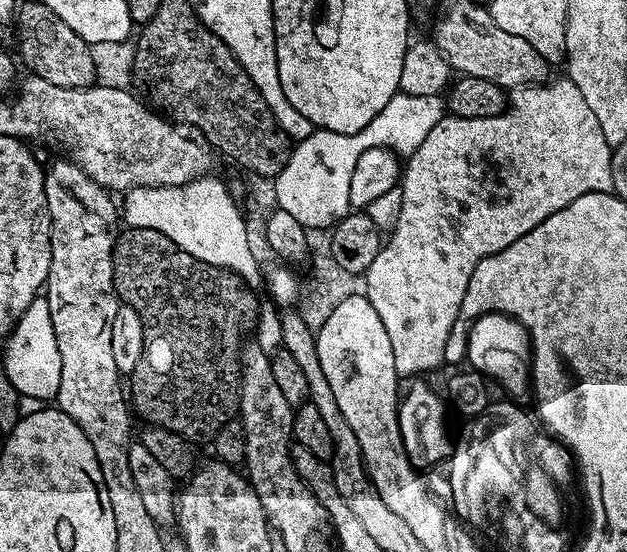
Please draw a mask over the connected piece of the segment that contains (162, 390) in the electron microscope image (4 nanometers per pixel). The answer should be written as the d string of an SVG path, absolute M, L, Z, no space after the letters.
M127 227L126 230L116 238L115 240L115 252L113 253L113 281L115 282L115 294L119 296L120 300L126 306L131 307L137 313L137 317L141 317L141 325L143 326L143 336L145 337L145 345L143 346L143 352L141 353L141 361L137 361L137 369L135 371L130 372L129 379L131 379L131 387L129 383L129 399L133 404L134 410L137 412L139 410L139 415L152 427L163 427L165 430L172 431L175 435L179 435L181 438L186 439L188 441L196 441L195 439L207 439L210 440L212 437L219 434L220 431L224 430L228 426L227 418L234 416L236 412L239 410L239 356L243 353L243 348L245 346L245 338L243 339L243 335L247 335L251 330L255 327L255 322L259 319L259 299L255 296L256 292L252 290L252 288L248 287L246 283L244 283L242 277L240 275L234 275L232 271L229 269L225 269L224 267L218 267L217 265L207 264L205 261L198 260L197 257L193 256L192 253L187 253L185 249L181 249L170 240L169 237L165 235L165 233L158 232L157 229L149 229L149 228L133 228Z

